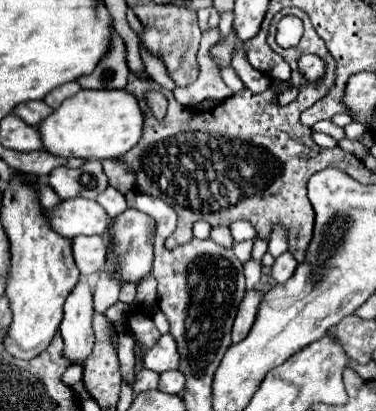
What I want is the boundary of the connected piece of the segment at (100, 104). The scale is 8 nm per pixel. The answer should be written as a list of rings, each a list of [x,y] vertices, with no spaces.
[[[82,89],[66,99],[44,121],[38,123],[42,147],[58,157],[114,159],[130,151],[142,137],[142,111],[138,101],[126,91],[88,91]]]

